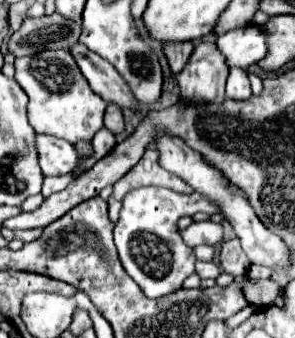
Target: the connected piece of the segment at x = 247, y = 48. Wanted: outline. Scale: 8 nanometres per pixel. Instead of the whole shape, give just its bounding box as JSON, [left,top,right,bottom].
[216,26,266,68]

